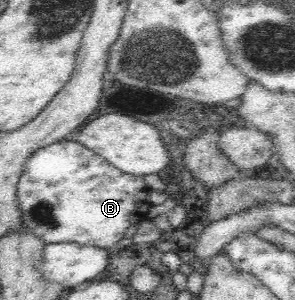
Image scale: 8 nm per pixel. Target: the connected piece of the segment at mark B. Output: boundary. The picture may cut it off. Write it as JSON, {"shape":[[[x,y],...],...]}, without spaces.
{"shape":[[[74,136],[63,138],[41,148],[25,163],[25,171],[21,175],[16,193],[21,210],[21,225],[27,226],[46,244],[78,243],[114,251],[117,243],[125,237],[125,231],[131,225],[136,226],[145,220],[151,209],[151,204],[147,201],[149,188],[143,178],[118,171],[104,158],[81,145]]]}

